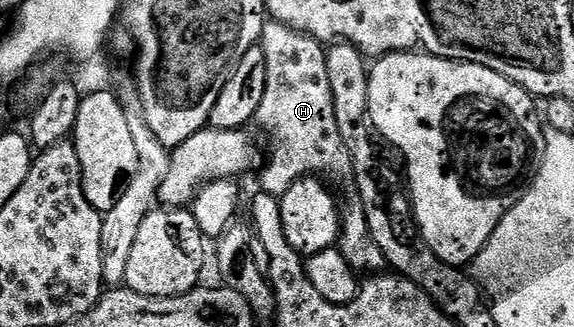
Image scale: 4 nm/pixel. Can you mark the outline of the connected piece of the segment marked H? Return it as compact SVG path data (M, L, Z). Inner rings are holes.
M267 20L263 23L261 45L265 52L265 96L261 96L261 108L255 113L258 125L271 126L271 136L275 142L275 150L267 167L263 170L259 182L262 193L281 196L294 182L304 176L324 176L332 174L335 178L348 177L351 174L351 157L341 140L341 132L337 132L337 116L333 108L333 88L329 88L329 68L324 43L313 36L283 22Z

